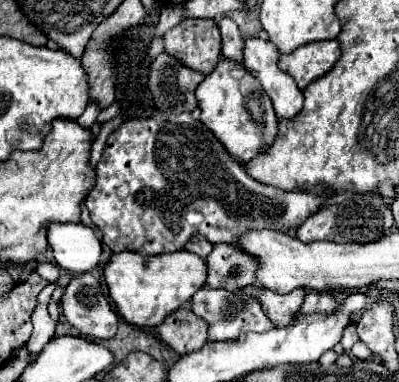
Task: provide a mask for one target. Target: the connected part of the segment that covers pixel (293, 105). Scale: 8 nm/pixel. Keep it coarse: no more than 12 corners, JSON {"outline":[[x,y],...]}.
{"outline":[[244,38],[244,68],[272,98],[280,118],[300,112],[304,96],[278,68],[278,50]]}

